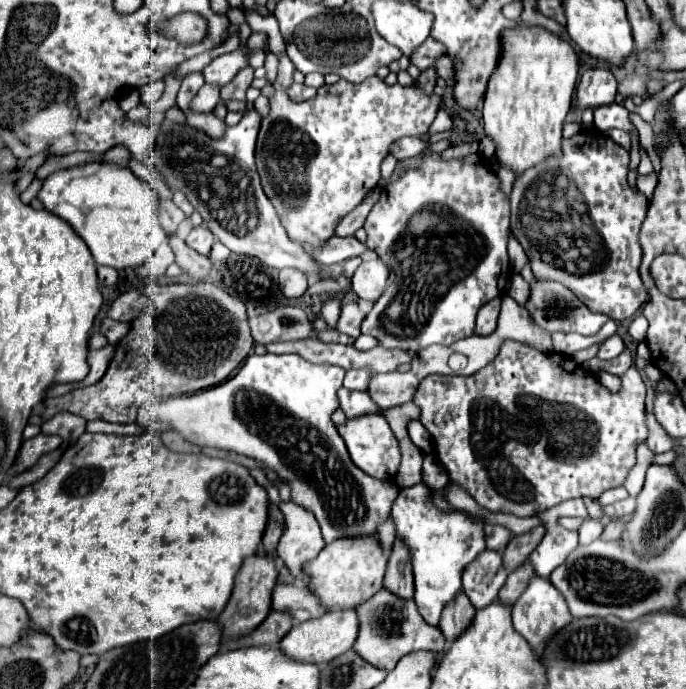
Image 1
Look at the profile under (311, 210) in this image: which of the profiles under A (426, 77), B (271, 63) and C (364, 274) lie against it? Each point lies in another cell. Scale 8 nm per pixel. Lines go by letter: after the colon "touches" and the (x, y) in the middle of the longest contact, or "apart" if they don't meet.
A: touches (421, 91)
B: touches (276, 70)
C: apart

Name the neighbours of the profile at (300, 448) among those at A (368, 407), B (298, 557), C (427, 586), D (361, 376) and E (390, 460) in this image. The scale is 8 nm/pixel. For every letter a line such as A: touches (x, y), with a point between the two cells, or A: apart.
A: touches (337, 396)
B: touches (313, 516)
C: touches (394, 502)
D: touches (343, 377)
E: touches (357, 465)

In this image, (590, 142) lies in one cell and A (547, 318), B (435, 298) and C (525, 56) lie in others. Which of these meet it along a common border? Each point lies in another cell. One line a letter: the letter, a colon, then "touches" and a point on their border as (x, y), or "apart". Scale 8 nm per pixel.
A: touches (575, 295)
B: touches (509, 216)
C: touches (546, 160)

